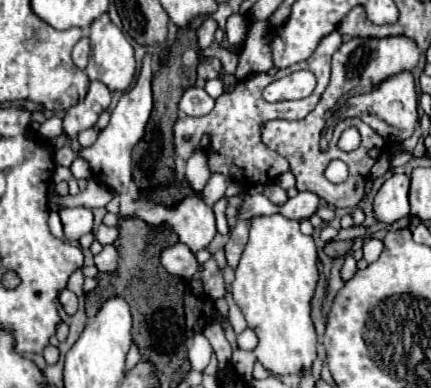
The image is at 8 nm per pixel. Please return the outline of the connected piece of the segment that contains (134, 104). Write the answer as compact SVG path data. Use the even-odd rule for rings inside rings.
M145 54L141 72L137 76L137 82L133 84L131 90L127 90L121 96L121 100L117 102L115 110L111 112L111 120L109 120L107 128L103 128L97 134L95 144L89 146L89 148L81 148L79 152L71 150L71 146L59 148L55 152L57 164L69 168L75 158L85 158L89 162L89 166L91 166L93 176L97 178L97 182L101 182L101 184L131 184L131 150L141 140L141 136L145 132L145 124L147 124L147 120L151 116L151 108L153 108L152 63L152 57L149 54Z

